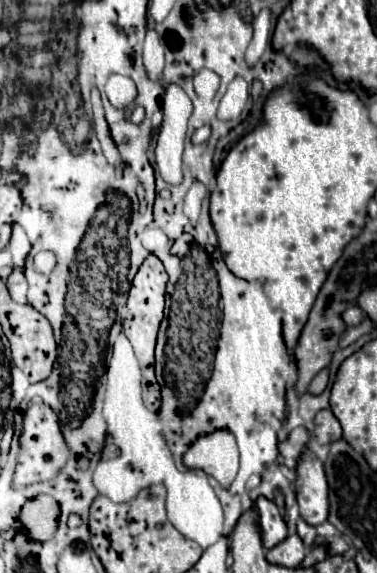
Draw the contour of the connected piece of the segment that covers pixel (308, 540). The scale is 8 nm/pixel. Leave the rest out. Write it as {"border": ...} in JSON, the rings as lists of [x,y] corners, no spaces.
{"border":[[[298,519],[298,521],[296,521],[296,527],[298,527],[298,535],[300,535],[300,539],[304,541],[304,545],[306,545],[306,547],[310,547],[317,536],[316,528],[304,523],[302,519]]]}

